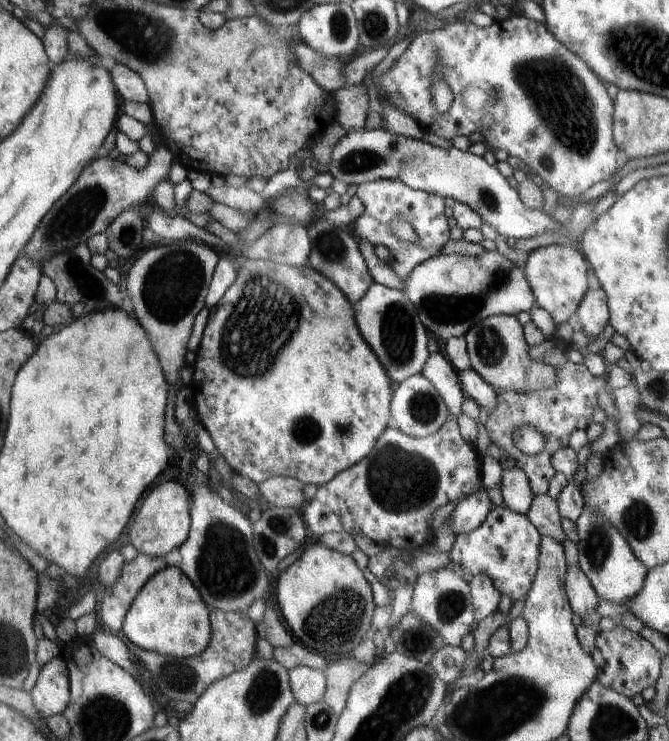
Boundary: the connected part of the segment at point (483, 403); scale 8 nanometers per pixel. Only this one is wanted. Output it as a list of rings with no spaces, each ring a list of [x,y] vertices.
[[[472,368],[466,369],[462,372],[457,372],[463,391],[466,397],[472,398],[474,402],[482,408],[486,414],[490,415],[496,410],[496,405],[498,404],[496,391]]]

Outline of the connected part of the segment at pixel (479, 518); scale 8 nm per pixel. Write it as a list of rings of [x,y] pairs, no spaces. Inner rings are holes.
[[[486,490],[462,498],[451,513],[451,527],[455,536],[476,530],[486,520],[492,506],[494,504]]]

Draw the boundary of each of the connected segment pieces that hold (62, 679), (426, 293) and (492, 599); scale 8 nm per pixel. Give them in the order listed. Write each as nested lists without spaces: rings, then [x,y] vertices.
[[[62,656],[41,667],[37,682],[29,692],[35,708],[43,717],[62,715],[69,705],[69,670]]]
[[[486,251],[480,257],[450,253],[436,255],[415,266],[402,281],[402,292],[412,302],[419,314],[420,322],[435,336],[443,338],[463,337],[477,322],[492,315],[516,315],[529,312],[536,306],[530,285],[524,278],[522,268],[516,266],[499,251]]]
[[[486,574],[473,576],[469,582],[469,587],[471,588],[473,615],[476,622],[499,610],[498,603],[501,594],[496,590],[494,583]]]

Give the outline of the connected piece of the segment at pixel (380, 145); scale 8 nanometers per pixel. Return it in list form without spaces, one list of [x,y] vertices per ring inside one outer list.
[[[372,129],[369,131],[350,131],[333,146],[330,162],[327,164],[329,173],[335,178],[337,186],[344,188],[351,184],[369,183],[378,179],[392,179],[402,181],[406,186],[414,190],[426,191],[445,198],[453,198],[455,201],[467,204],[476,214],[482,217],[484,223],[490,224],[502,236],[507,238],[530,238],[543,234],[546,230],[566,228],[570,234],[563,237],[560,244],[572,244],[580,240],[582,233],[596,220],[591,211],[594,202],[578,203],[571,211],[572,215],[566,224],[560,224],[552,216],[548,216],[542,209],[528,210],[520,200],[518,191],[510,187],[508,180],[498,171],[495,165],[490,165],[482,156],[474,155],[470,151],[461,151],[452,146],[446,149],[432,146],[420,138],[405,137],[386,129]]]

